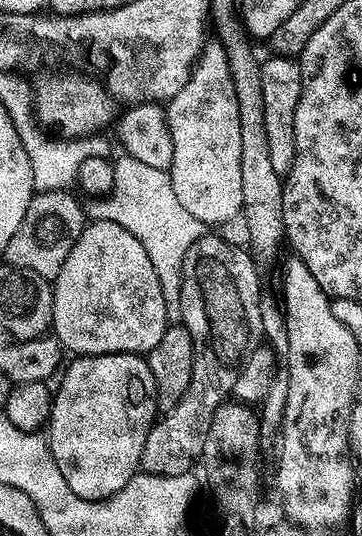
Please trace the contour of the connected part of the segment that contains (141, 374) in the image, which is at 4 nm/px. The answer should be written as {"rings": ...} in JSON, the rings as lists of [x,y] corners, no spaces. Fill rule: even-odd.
{"rings":[[[84,355],[81,357],[71,358],[70,368],[68,366],[61,372],[62,384],[59,385],[58,391],[53,392],[52,402],[50,404],[50,421],[48,424],[48,442],[50,452],[56,461],[56,465],[64,473],[64,481],[68,481],[68,489],[76,493],[81,499],[100,499],[107,500],[111,495],[115,495],[132,476],[139,474],[142,454],[144,453],[144,443],[148,437],[151,427],[156,422],[156,416],[159,414],[157,405],[157,383],[153,379],[152,369],[149,362],[141,355]]]}

